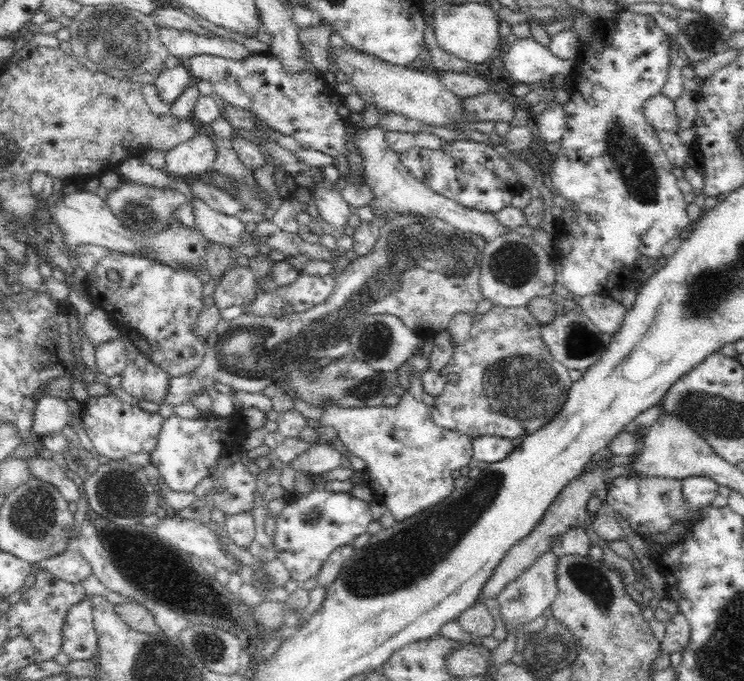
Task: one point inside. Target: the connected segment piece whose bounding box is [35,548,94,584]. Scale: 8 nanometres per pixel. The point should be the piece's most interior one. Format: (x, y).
(71, 566)

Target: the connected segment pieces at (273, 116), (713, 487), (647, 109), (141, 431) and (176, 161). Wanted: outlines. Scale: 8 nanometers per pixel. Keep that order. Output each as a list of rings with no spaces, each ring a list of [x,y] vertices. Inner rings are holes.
[[[262,52],[252,55],[246,55],[245,57],[240,57],[237,59],[210,56],[204,54],[192,56],[192,58],[189,59],[190,74],[194,76],[195,81],[208,80],[208,82],[212,83],[214,92],[223,101],[226,101],[233,106],[238,106],[239,108],[250,108],[252,109],[252,111],[256,111],[256,113],[258,113],[258,116],[262,117],[262,119],[264,119],[264,121],[266,121],[266,123],[268,123],[268,125],[270,125],[270,127],[272,127],[274,131],[278,131],[286,136],[292,136],[292,138],[295,138],[297,140],[299,145],[303,145],[307,149],[311,148],[312,150],[318,150],[318,152],[322,152],[322,154],[328,154],[328,156],[332,158],[332,166],[335,166],[337,168],[339,176],[341,178],[344,178],[344,180],[350,186],[352,186],[352,184],[362,184],[362,180],[364,180],[365,176],[363,175],[362,171],[354,171],[354,169],[352,169],[352,166],[350,166],[350,150],[346,145],[346,143],[348,142],[348,136],[346,135],[346,125],[349,123],[347,117],[346,98],[338,94],[336,92],[336,89],[326,82],[326,80],[323,78],[323,73],[316,69],[316,67],[314,67],[311,71],[310,69],[302,69],[297,73],[292,73],[292,71],[288,71],[286,67],[282,66],[282,63],[280,63],[280,60],[278,60],[278,57],[276,57],[276,55]]]
[[[689,476],[681,479],[683,503],[689,510],[700,510],[709,506],[716,498],[719,484],[704,476]]]
[[[658,94],[650,98],[644,107],[645,119],[658,130],[669,130],[678,133],[680,121],[676,113],[675,100],[671,100],[664,94]]]
[[[112,393],[88,396],[82,402],[82,406],[83,428],[94,443],[94,449],[98,454],[106,456],[109,460],[120,460],[132,454],[146,452],[150,455],[157,448],[157,441],[161,436],[161,428],[165,420],[160,413],[149,412],[140,405],[129,404]]]
[[[201,131],[165,152],[164,172],[180,178],[214,169],[213,142]]]

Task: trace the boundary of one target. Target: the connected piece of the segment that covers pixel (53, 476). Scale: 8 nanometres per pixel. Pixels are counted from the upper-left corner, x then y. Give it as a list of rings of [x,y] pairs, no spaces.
[[[30,457],[28,459],[32,476],[55,486],[61,491],[64,491],[65,499],[70,502],[76,502],[80,496],[80,490],[75,484],[75,481],[66,479],[62,469],[62,463],[54,457],[44,459],[40,457]]]

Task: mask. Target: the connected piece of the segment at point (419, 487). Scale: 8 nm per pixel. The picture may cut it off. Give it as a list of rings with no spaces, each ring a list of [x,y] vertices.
[[[417,378],[412,380],[411,387],[401,397],[399,404],[393,407],[340,408],[327,406],[327,402],[324,402],[326,406],[322,406],[323,417],[319,422],[322,426],[332,426],[338,431],[338,439],[344,443],[350,456],[364,460],[367,486],[373,492],[373,500],[387,506],[388,513],[394,516],[396,522],[402,522],[445,499],[456,488],[454,474],[467,466],[470,458],[473,458],[473,439],[434,423],[430,408],[422,401],[422,393],[423,383]]]

